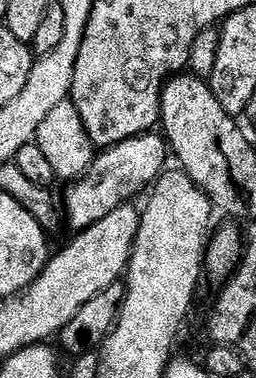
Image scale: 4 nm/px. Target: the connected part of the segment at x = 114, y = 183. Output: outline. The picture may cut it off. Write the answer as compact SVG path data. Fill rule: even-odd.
M157 132L123 140L98 153L84 178L76 179L66 189L70 190L63 194L63 213L67 219L68 229L73 229L73 232L86 230L91 224L99 224L103 216L111 216L115 208L132 203L136 194L144 195L165 173L167 169L165 161L170 161L170 158L169 144Z

